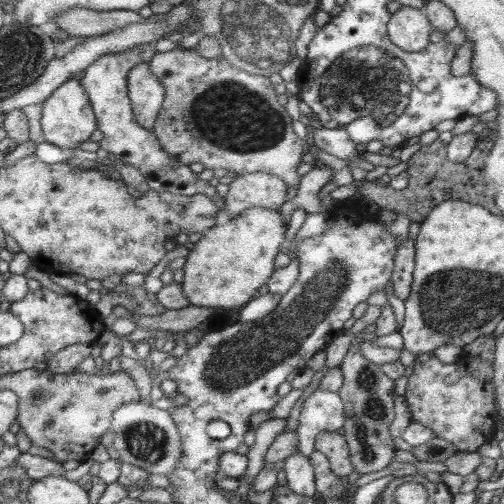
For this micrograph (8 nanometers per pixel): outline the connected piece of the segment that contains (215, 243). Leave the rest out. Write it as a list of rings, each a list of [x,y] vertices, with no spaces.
[[[254,206],[231,219],[226,226],[214,226],[203,233],[190,253],[182,270],[185,276],[182,291],[190,305],[199,307],[238,308],[258,295],[258,288],[274,275],[276,256],[287,244],[289,223],[278,209]]]

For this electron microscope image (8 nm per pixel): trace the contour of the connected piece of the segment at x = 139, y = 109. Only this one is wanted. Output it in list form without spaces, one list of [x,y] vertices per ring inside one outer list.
[[[140,62],[138,66],[134,66],[126,79],[134,120],[142,124],[142,128],[153,132],[153,124],[165,101],[163,84],[154,76],[148,62]]]

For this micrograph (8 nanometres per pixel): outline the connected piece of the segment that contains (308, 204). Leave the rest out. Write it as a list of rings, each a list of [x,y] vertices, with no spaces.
[[[329,166],[312,168],[310,172],[301,176],[297,196],[288,201],[292,201],[295,209],[305,210],[307,214],[326,212],[322,208],[319,194],[334,173],[335,170]]]

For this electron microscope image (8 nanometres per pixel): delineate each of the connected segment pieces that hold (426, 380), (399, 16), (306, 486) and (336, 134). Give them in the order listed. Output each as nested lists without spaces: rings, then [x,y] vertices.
[[[434,353],[416,355],[413,373],[408,376],[408,383],[403,395],[411,412],[411,422],[418,422],[432,429],[438,438],[446,439],[458,447],[460,451],[474,452],[479,446],[492,441],[497,420],[496,406],[494,404],[494,368],[492,363],[474,356],[463,354],[454,363],[443,363]]]
[[[402,6],[387,22],[388,38],[406,52],[418,52],[430,43],[433,28],[422,10]]]
[[[298,451],[292,452],[292,456],[284,460],[284,472],[290,491],[299,496],[317,499],[313,466],[306,456],[302,456]]]
[[[320,128],[314,129],[314,144],[342,160],[350,162],[356,159],[362,159],[361,153],[355,149],[355,143],[349,137],[346,129],[339,128]]]

